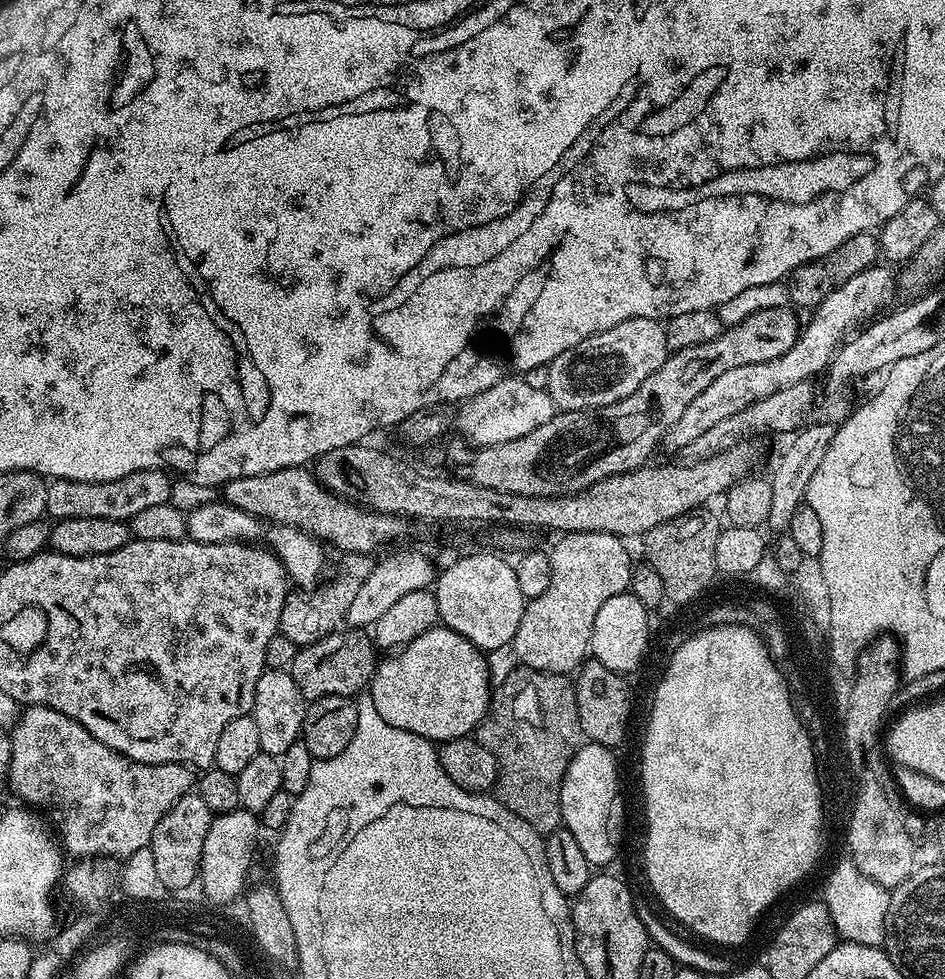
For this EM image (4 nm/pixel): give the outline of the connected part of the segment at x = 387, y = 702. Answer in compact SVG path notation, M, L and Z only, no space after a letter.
M443 626L426 630L414 638L414 642L393 651L389 660L381 659L372 676L370 695L378 714L390 726L398 726L410 734L418 734L433 742L443 742L472 736L488 712L488 701L492 699L493 685L488 685L489 657L470 643L462 634Z

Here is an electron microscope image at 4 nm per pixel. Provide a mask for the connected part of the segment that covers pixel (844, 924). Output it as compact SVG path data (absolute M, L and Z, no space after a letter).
M843 858L831 872L822 896L830 910L837 935L847 943L879 947L885 936L885 919L888 916L890 894L880 884L866 878L850 858Z

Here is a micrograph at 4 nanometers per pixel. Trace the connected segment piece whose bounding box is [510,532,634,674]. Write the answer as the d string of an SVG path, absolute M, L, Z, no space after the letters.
M566 532L557 540L560 541L550 548L550 586L546 586L538 598L525 603L522 622L518 622L518 630L510 648L511 651L516 651L516 656L520 659L517 661L525 668L572 674L589 659L594 618L598 618L599 608L608 599L631 589L634 559L624 545L627 543L609 532Z

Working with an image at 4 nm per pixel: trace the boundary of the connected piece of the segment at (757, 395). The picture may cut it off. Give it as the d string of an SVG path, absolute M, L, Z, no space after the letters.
M884 264L872 265L850 278L846 285L834 290L814 309L811 313L812 321L803 325L799 340L794 342L794 346L790 346L790 350L786 350L786 354L782 354L782 358L774 358L765 364L734 366L726 370L726 374L714 378L714 382L710 382L710 386L706 386L706 390L702 390L702 394L698 394L698 398L694 398L694 402L686 406L682 418L674 422L672 431L664 435L663 451L680 454L684 447L722 419L738 414L752 403L777 393L783 387L811 381L819 372L821 375L847 336L871 321L882 310L880 308L889 302L894 294L894 276L891 271L893 269Z

